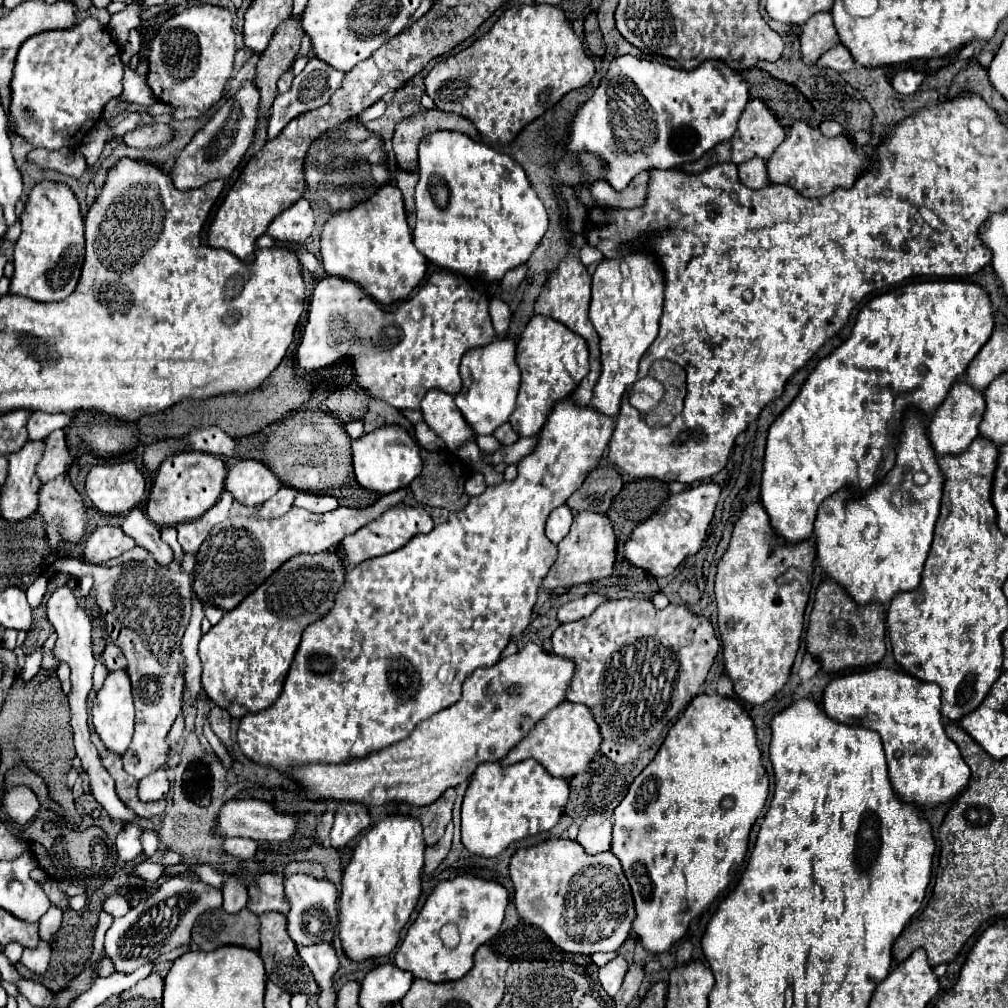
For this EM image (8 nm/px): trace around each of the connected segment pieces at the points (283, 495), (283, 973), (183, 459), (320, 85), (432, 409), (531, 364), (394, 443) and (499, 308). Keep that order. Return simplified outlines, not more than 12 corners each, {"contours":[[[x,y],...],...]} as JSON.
{"contours":[[[282,485],[268,499],[258,517],[272,519],[290,511],[298,491]],[[280,913],[260,917],[268,979],[290,995],[320,987]],[[198,451],[160,465],[146,515],[160,529],[218,501],[226,465]],[[316,57],[278,95],[268,123],[274,139],[294,117],[328,103],[344,73]],[[428,391],[424,423],[458,451],[474,431],[462,421],[454,397]],[[534,315],[518,341],[510,425],[542,431],[588,375],[588,345]],[[384,425],[352,441],[364,489],[406,489],[422,469],[420,447]],[[490,301],[494,331],[504,335],[510,323],[510,309],[504,301]]]}

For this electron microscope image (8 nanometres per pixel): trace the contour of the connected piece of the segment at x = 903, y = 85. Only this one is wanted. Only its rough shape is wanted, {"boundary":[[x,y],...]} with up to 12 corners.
{"boundary":[[898,71],[892,77],[896,93],[910,95],[924,81],[922,71]]}

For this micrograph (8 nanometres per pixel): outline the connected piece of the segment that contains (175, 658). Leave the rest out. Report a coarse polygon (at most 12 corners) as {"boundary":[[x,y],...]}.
{"boundary":[[126,563],[92,575],[128,659],[136,731],[124,771],[168,763],[182,713],[190,575]]}

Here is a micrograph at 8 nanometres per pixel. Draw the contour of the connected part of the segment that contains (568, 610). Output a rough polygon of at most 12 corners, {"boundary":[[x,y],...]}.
{"boundary":[[586,595],[558,609],[560,623],[588,617],[606,597]]}

